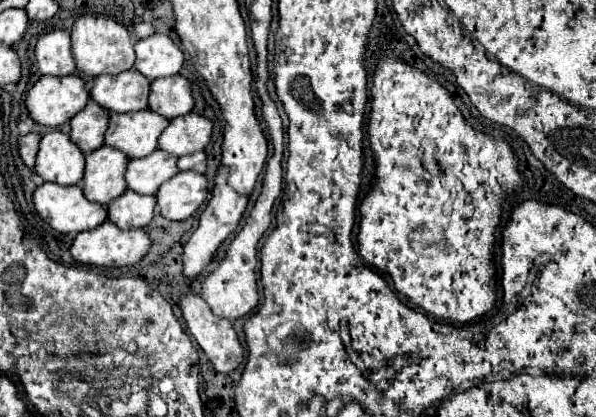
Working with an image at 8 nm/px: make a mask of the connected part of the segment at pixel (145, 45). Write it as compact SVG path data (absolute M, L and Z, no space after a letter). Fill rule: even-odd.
M154 33L136 43L134 67L148 79L170 77L182 69L184 55L168 33Z

